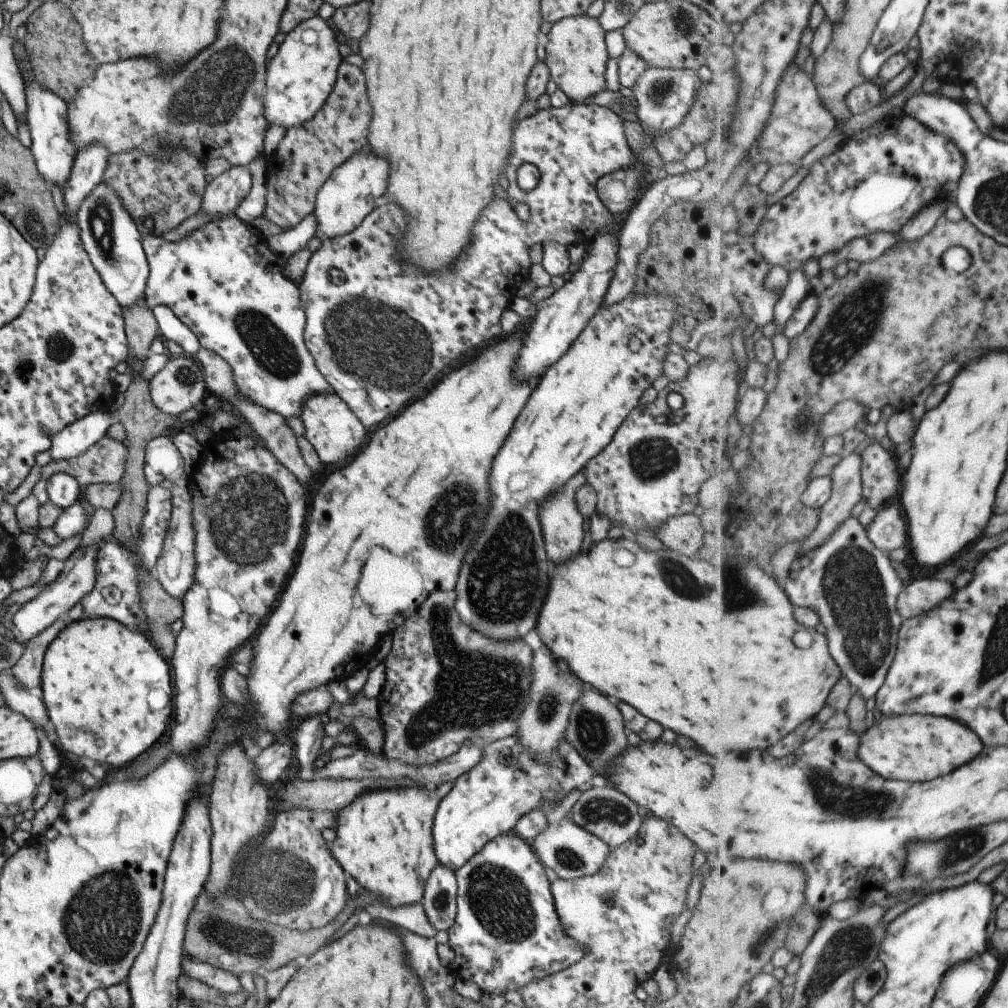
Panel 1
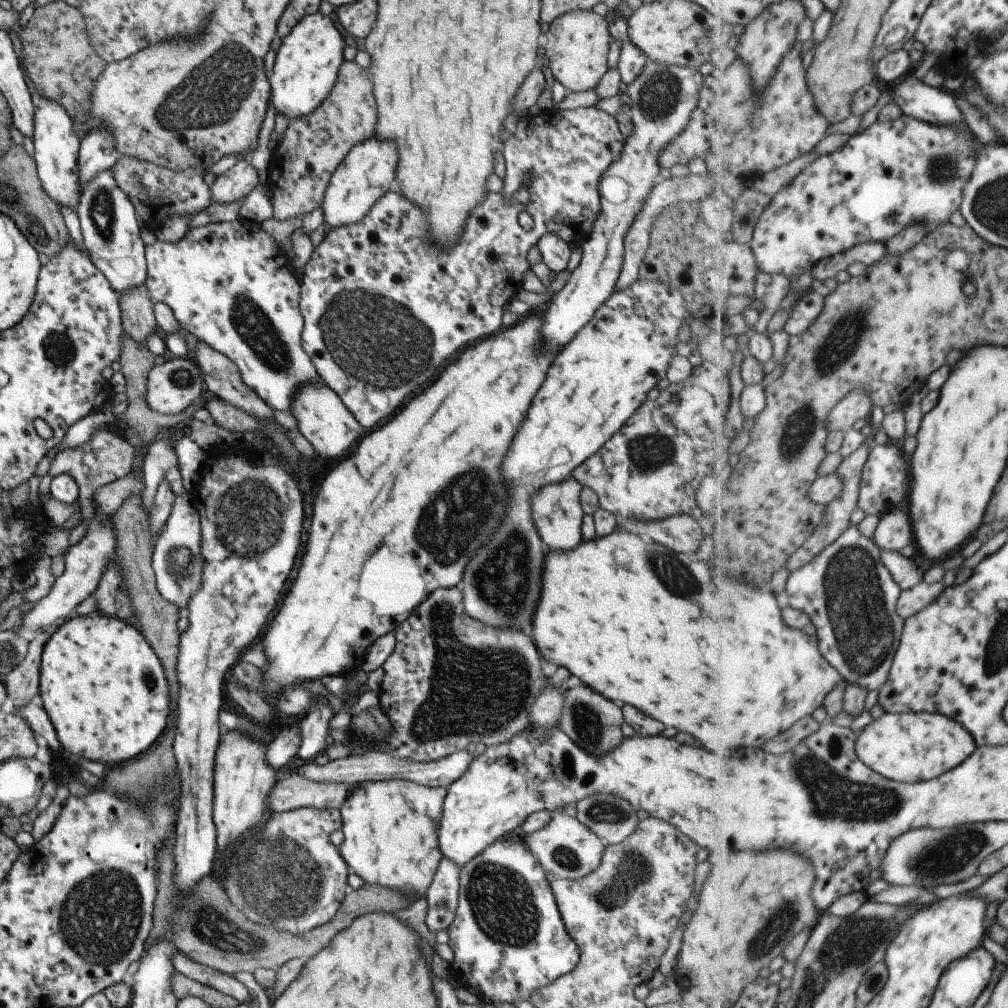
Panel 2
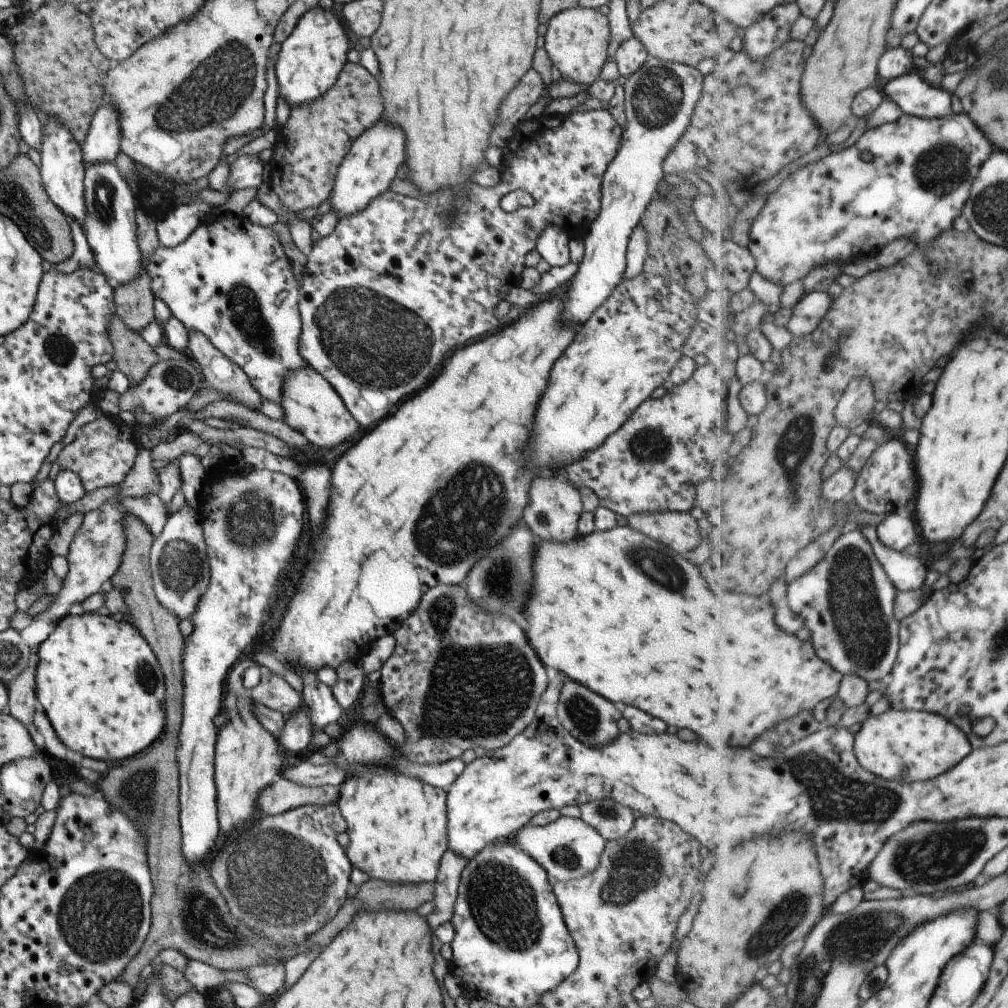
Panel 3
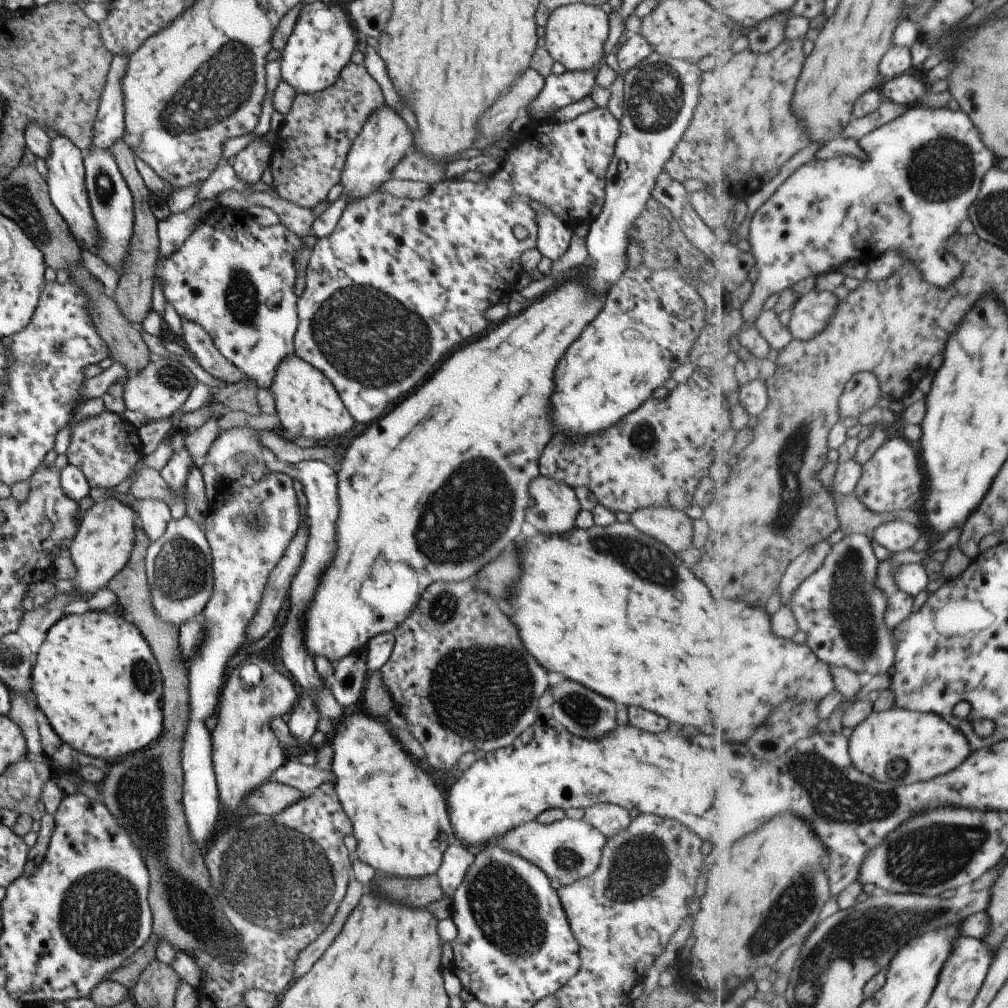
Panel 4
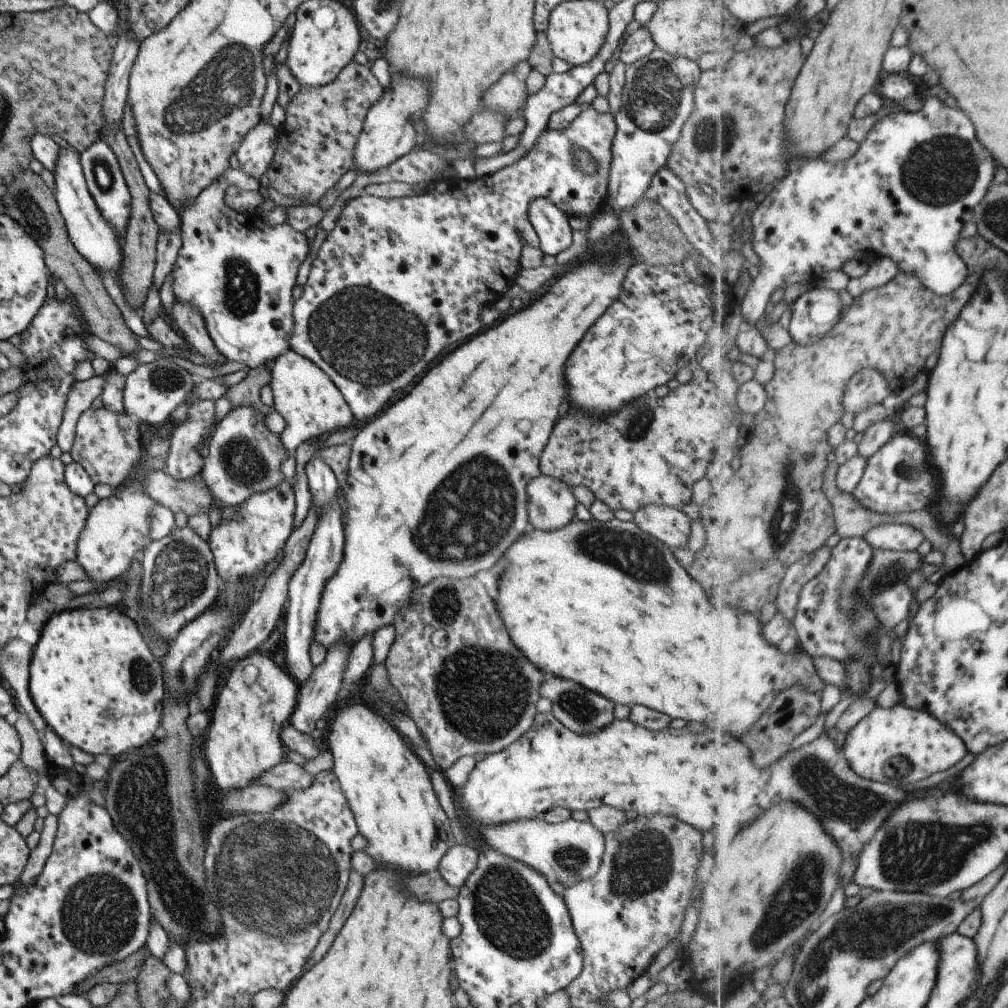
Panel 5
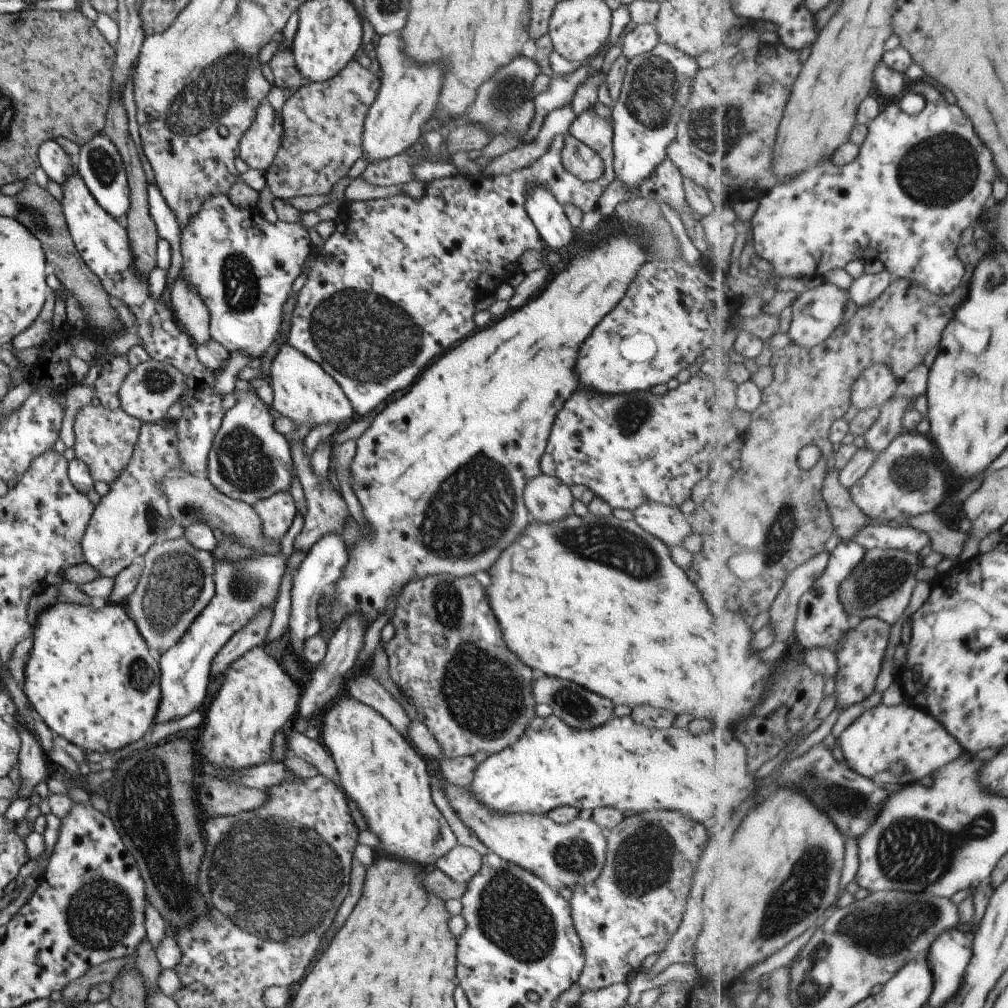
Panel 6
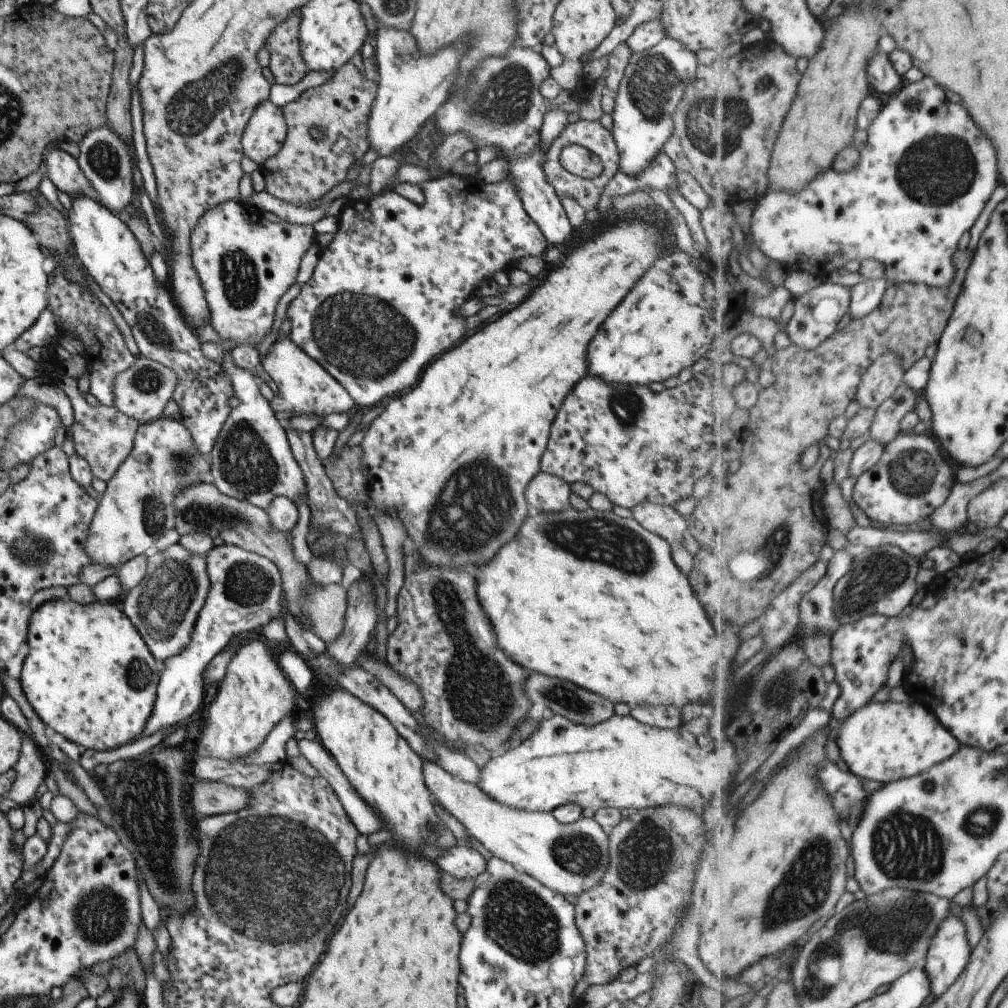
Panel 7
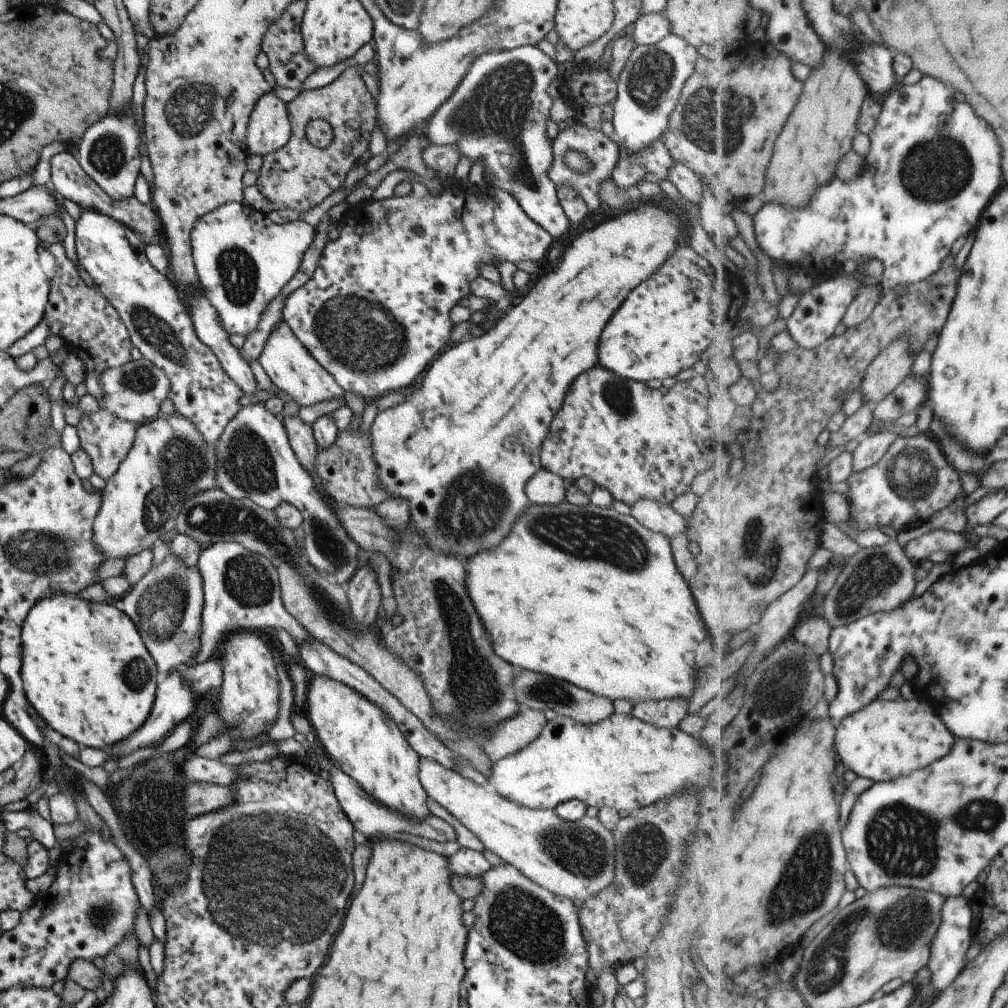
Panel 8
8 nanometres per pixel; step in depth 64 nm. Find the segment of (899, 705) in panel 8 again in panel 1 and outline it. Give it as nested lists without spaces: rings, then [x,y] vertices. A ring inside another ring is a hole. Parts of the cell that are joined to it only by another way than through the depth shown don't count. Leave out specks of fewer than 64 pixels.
[[[924,714],[883,716],[861,738],[859,754],[883,778],[923,782],[945,776],[961,764],[971,762],[983,750],[982,738],[962,722],[949,717]]]

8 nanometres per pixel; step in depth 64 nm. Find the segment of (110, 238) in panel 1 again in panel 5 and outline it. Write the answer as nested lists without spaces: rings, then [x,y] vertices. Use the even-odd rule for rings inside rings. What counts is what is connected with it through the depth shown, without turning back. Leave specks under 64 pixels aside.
[[[99,137],[79,153],[78,161],[82,168],[87,190],[94,200],[97,210],[103,215],[104,221],[107,221],[116,230],[122,240],[130,213],[131,197],[111,147],[103,137]]]

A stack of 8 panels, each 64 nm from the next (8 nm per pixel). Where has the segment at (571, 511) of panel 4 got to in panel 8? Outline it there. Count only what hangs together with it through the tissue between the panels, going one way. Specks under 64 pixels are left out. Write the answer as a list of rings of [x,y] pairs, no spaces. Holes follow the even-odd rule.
[[[539,469],[524,484],[524,493],[531,504],[554,505],[564,500],[565,482],[551,471]]]

